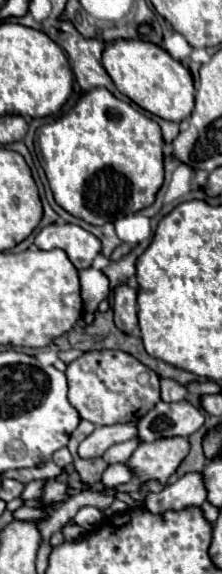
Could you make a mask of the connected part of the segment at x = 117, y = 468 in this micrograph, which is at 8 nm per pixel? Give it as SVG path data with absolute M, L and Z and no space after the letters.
M115 463L115 465L109 465L101 477L101 481L107 485L107 487L117 487L117 485L123 485L123 483L129 483L133 479L133 471L129 465L125 463Z

